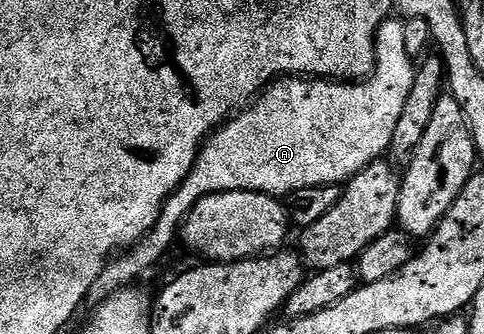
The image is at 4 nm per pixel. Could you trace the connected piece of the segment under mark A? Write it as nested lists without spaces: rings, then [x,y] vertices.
[[[390,18],[385,20],[379,26],[377,31],[377,65],[373,67],[370,76],[366,76],[360,82],[342,82],[340,80],[327,80],[324,78],[302,78],[300,76],[286,76],[278,78],[258,95],[257,99],[252,101],[248,106],[240,109],[236,114],[229,117],[204,144],[201,145],[201,152],[197,156],[197,161],[193,169],[187,174],[187,178],[183,181],[175,191],[167,198],[167,202],[161,211],[161,217],[155,222],[155,226],[146,236],[128,249],[124,254],[118,255],[104,270],[103,274],[99,274],[99,278],[95,278],[95,286],[91,286],[91,290],[87,294],[85,304],[96,306],[106,300],[108,296],[112,296],[114,292],[132,285],[133,278],[137,278],[144,274],[148,268],[153,268],[161,260],[161,255],[172,246],[173,240],[178,239],[181,223],[187,218],[187,214],[195,206],[195,202],[199,202],[201,196],[206,196],[209,192],[230,192],[231,190],[247,190],[248,192],[266,192],[269,196],[285,198],[290,193],[297,190],[303,190],[307,187],[321,187],[324,184],[344,185],[355,174],[359,174],[369,164],[374,164],[376,160],[382,159],[389,152],[389,143],[393,140],[395,126],[399,126],[399,117],[403,115],[403,106],[407,106],[407,98],[411,98],[413,87],[417,81],[417,68],[415,67],[415,58],[411,54],[407,54],[407,30],[405,29],[405,20],[401,18]]]

